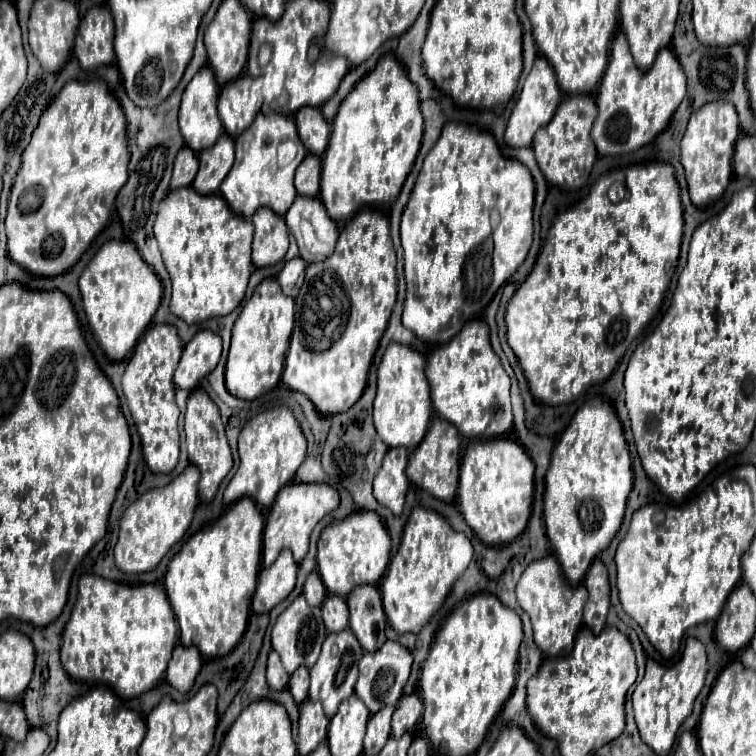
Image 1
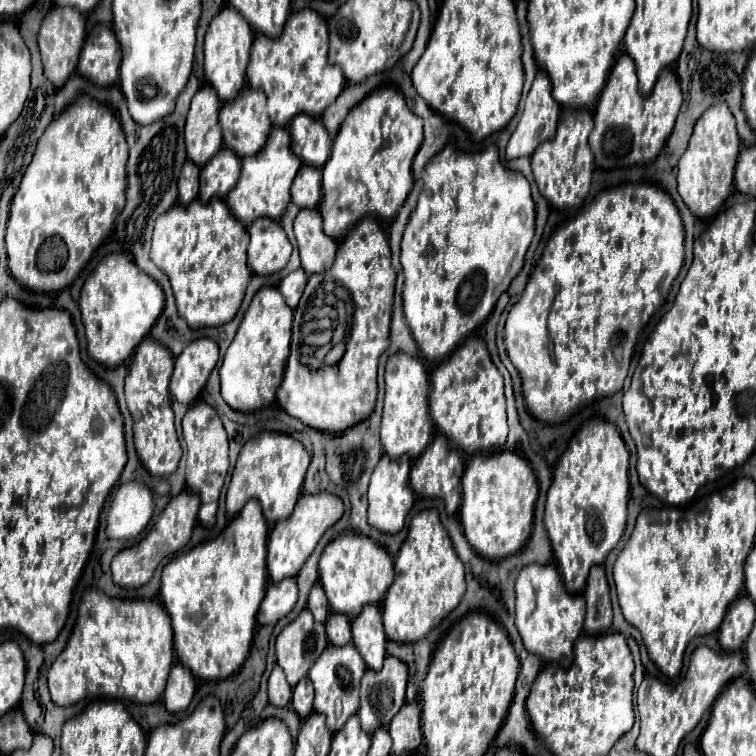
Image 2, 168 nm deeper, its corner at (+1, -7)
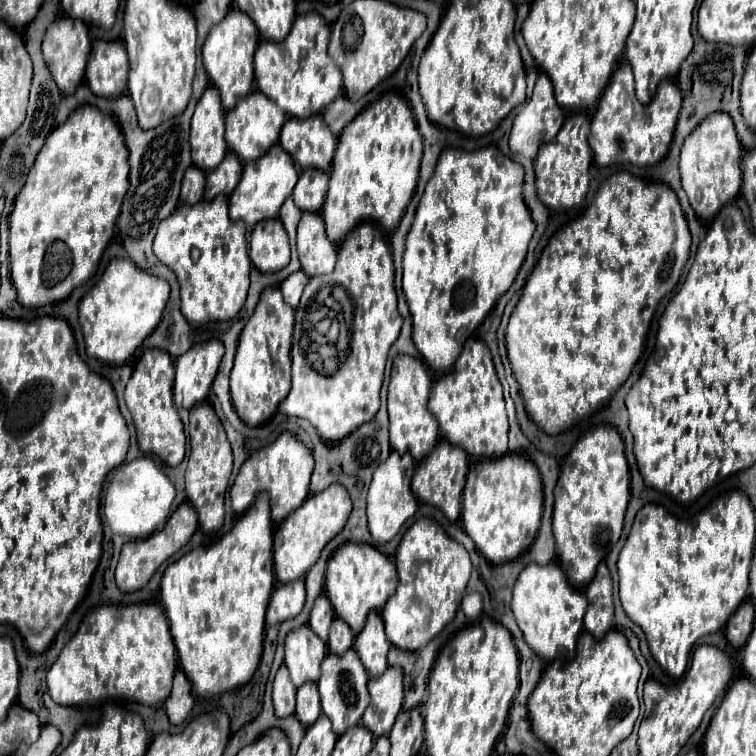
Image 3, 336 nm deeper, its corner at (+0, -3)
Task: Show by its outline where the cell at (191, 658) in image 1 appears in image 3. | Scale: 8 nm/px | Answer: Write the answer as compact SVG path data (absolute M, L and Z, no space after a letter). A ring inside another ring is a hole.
M179 669L173 677L173 691L165 701L165 711L169 715L169 721L173 725L181 725L187 719L189 711L193 709L193 703L195 703L195 699L193 699L193 693L191 693L189 679Z

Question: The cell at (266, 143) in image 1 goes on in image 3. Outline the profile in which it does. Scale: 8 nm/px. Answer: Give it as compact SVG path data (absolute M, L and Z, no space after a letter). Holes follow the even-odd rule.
M275 145L265 157L245 163L241 181L233 191L233 195L229 197L231 221L243 221L247 227L253 227L257 221L265 217L279 217L279 209L283 201L291 195L297 179L299 169L293 165L293 159L279 145Z

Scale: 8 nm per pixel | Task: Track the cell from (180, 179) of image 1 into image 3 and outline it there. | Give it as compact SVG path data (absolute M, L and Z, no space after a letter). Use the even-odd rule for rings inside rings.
M191 165L185 173L185 181L181 187L181 201L189 205L199 203L203 197L203 189L205 189L205 173L201 173L201 169Z

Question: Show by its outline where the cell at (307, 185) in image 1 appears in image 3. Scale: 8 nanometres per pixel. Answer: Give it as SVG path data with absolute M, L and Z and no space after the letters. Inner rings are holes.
M307 169L301 173L293 189L293 201L301 211L319 213L323 207L325 193L327 193L327 173L317 169Z

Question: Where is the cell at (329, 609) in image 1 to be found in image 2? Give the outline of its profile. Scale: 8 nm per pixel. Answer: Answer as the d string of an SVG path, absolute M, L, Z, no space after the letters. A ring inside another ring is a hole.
M330 613L326 619L326 635L332 645L336 645L336 647L346 645L348 641L352 641L350 619L342 613Z

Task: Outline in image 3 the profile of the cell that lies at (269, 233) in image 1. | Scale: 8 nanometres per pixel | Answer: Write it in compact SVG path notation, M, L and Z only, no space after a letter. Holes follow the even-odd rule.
M263 219L255 225L249 241L249 257L261 273L281 271L289 263L289 239L279 219Z

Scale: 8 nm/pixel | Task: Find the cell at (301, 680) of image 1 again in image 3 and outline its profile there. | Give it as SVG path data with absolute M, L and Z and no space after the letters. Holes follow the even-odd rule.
M309 681L297 689L297 713L295 715L305 727L311 727L319 719L321 697L317 691L317 683Z

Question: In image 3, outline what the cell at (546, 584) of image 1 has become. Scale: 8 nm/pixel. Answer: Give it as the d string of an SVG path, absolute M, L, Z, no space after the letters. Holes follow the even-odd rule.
M557 563L527 565L515 583L511 609L517 619L519 629L523 631L527 645L539 657L543 659L557 659L557 657L571 659L573 657L577 637L583 629L587 597L569 585L563 569Z

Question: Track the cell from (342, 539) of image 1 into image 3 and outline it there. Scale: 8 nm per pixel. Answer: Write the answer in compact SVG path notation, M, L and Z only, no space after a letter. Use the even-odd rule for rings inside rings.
M345 543L329 559L327 577L325 577L327 597L331 599L337 617L343 619L355 633L363 629L367 613L381 611L385 607L385 601L393 595L395 587L397 587L395 565L371 545Z

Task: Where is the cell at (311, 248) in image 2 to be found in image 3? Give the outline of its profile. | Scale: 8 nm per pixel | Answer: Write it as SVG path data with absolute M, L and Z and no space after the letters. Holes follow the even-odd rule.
M303 213L297 227L297 251L301 259L301 269L307 277L327 275L333 271L337 251L335 245L325 237L321 215Z

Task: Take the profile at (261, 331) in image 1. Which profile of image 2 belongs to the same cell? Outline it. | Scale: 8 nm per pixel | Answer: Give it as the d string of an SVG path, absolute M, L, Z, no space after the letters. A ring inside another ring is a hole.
M262 287L246 309L236 337L228 347L224 363L220 367L222 399L232 409L248 413L274 401L276 389L282 383L286 359L290 355L290 333L292 309L284 303L276 287Z

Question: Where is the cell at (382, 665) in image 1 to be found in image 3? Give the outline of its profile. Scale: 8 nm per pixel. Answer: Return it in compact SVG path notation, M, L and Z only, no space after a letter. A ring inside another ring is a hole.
M387 669L377 681L369 681L371 703L363 715L363 725L375 735L389 735L393 723L401 711L403 701L403 679L397 669Z

